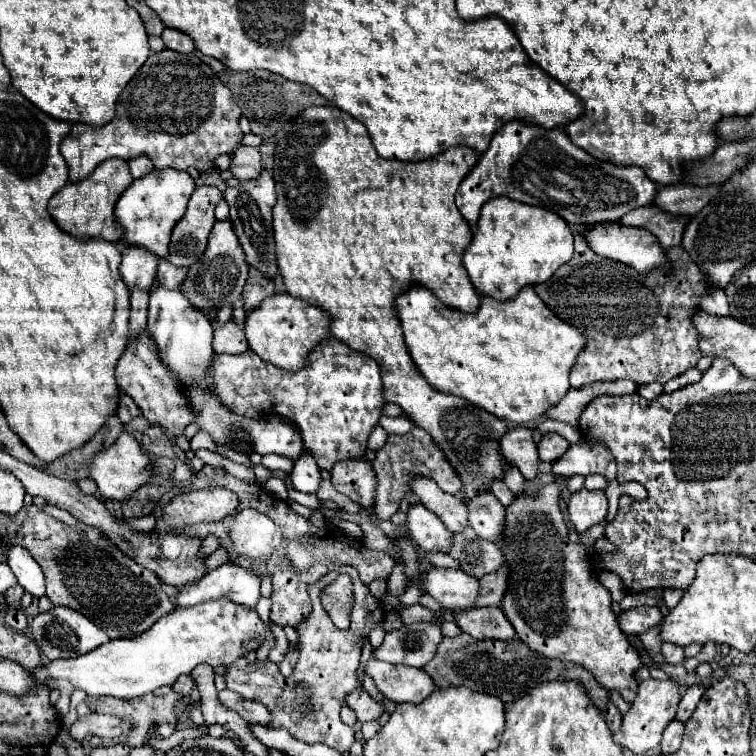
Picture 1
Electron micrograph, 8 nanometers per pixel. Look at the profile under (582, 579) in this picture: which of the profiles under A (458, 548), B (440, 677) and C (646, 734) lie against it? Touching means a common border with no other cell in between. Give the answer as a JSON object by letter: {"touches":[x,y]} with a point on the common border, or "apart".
{"A":{"touches":[502,553]},"B":{"touches":[565,660]},"C":{"touches":[636,692]}}

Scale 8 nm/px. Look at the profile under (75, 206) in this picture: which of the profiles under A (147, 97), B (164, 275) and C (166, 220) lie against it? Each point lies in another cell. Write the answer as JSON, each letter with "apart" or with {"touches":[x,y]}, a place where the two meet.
{"A":{"touches":[96,166]},"B":"apart","C":{"touches":[115,213]}}

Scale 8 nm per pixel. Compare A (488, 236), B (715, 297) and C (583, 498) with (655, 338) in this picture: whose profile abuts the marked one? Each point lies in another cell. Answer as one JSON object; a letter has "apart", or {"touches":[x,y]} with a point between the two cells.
{"A":{"touches":[562,264]},"B":{"touches":[702,296]},"C":"apart"}

